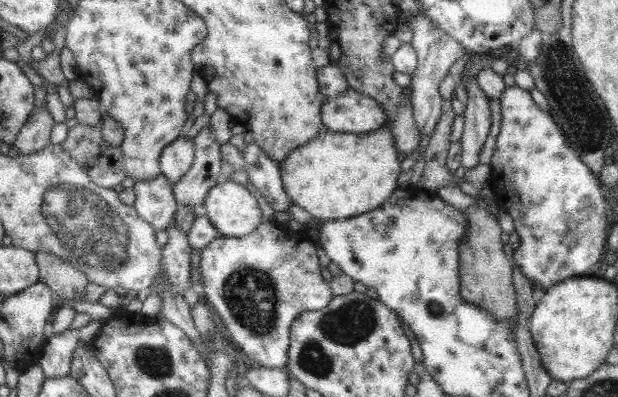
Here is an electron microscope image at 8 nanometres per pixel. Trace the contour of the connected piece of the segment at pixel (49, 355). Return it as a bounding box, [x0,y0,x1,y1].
[40,320,105,378]

